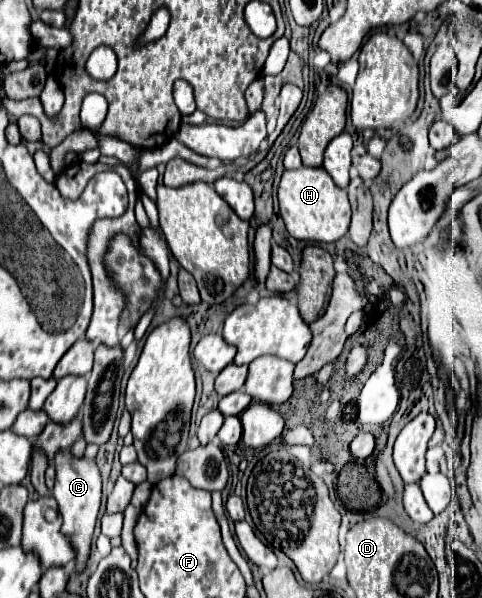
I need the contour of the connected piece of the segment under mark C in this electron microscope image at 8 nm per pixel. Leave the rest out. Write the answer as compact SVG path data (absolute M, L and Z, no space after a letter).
M63 450L61 454L57 454L57 458L53 458L53 466L55 466L55 488L53 488L53 496L59 504L59 514L63 518L63 526L61 532L71 536L71 542L77 548L77 558L75 558L75 568L81 570L87 562L89 556L89 546L91 546L91 534L95 528L95 520L99 514L99 506L101 506L101 472L95 460L87 460L83 458L75 458L71 454L71 450Z

